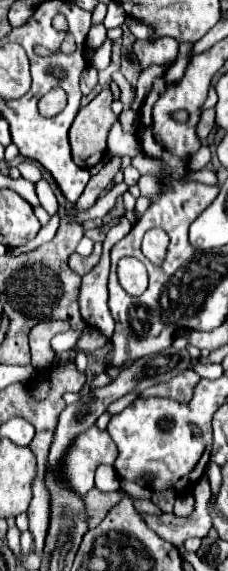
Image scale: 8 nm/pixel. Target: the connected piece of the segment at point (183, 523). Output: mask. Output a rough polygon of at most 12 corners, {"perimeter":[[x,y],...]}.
{"perimeter":[[202,476],[188,518],[174,514],[144,516],[164,540],[182,546],[204,538],[212,528],[208,514],[210,482]]}

